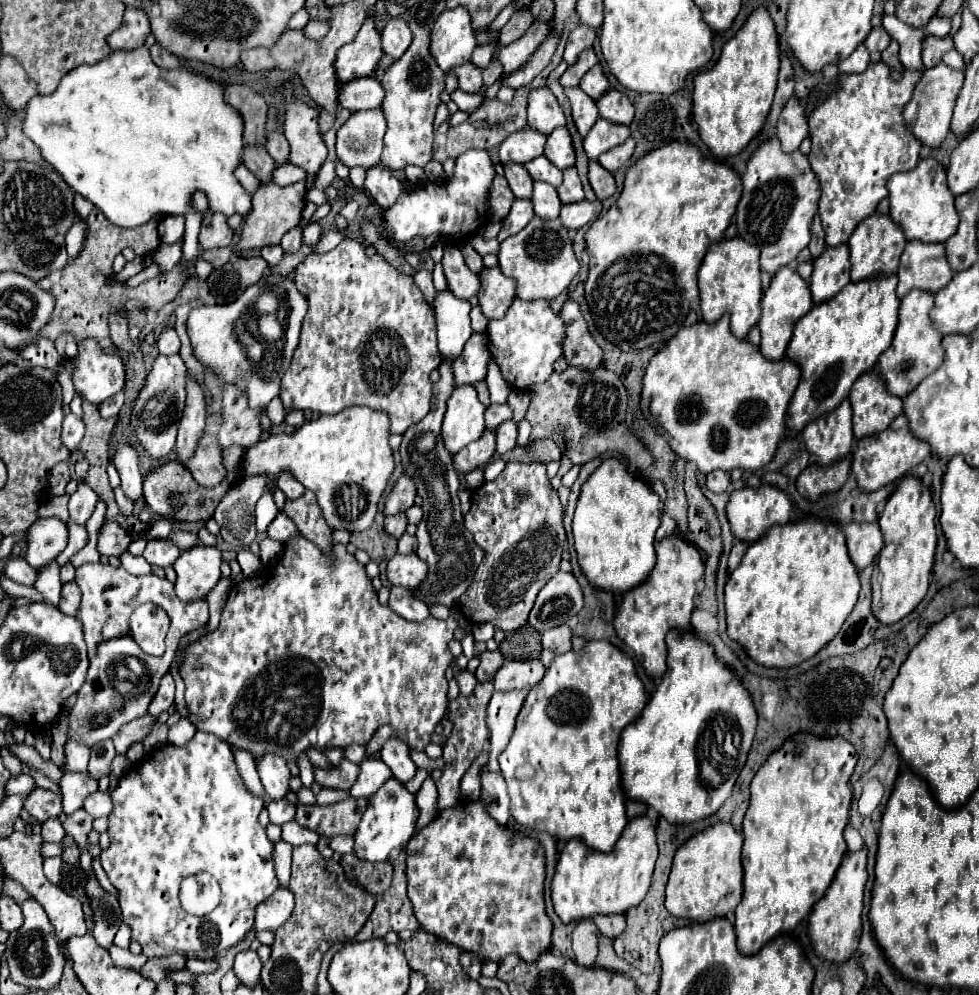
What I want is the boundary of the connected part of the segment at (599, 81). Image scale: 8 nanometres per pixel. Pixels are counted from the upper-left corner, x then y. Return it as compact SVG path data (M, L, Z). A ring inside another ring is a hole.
M595 65L591 71L587 71L587 75L581 79L579 87L581 87L591 99L595 99L595 101L597 101L601 95L605 95L605 91L611 89L607 77L605 77L603 71L601 71L601 65Z

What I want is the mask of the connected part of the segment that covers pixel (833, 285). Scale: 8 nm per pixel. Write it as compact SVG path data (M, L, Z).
M845 243L837 247L827 247L813 263L813 275L809 285L813 301L823 303L837 295L851 281L849 269L849 247Z

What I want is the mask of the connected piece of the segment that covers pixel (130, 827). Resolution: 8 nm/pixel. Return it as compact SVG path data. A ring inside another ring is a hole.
M197 731L197 735L185 745L185 747L173 747L173 745L163 745L159 747L155 753L151 753L143 763L137 763L133 771L129 771L123 779L119 779L119 783L115 785L115 789L111 791L111 799L113 799L113 813L109 815L109 827L107 827L107 835L109 835L109 849L101 853L101 865L109 877L109 881L119 889L121 893L121 911L123 911L123 921L131 927L131 937L133 941L141 943L143 947L143 953L149 957L149 959L157 959L157 957L169 957L173 953L183 953L187 957L203 957L205 961L207 959L213 959L217 957L219 953L227 951L229 947L241 943L245 939L245 935L253 929L254 925L254 912L255 905L265 901L267 897L273 895L273 891L277 891L279 883L277 883L277 875L273 871L273 843L267 839L265 835L265 829L259 825L257 817L263 809L263 801L261 797L253 795L243 779L239 777L237 773L237 767L235 767L235 761L233 761L233 753L231 753L231 747L227 743L221 743L221 739L209 735L209 733L201 733ZM199 871L207 871L207 873L213 873L213 877L217 877L217 883L221 885L221 903L217 905L217 911L207 915L207 917L191 917L183 911L179 899L177 899L177 893L179 893L179 885L185 877L189 875L195 875Z

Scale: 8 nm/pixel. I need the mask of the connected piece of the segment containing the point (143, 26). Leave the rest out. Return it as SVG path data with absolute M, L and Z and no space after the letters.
M127 7L121 27L109 35L107 43L109 43L111 51L121 51L121 49L131 51L131 49L141 47L149 33L151 33L151 27L149 27L149 19L147 19L145 11Z

